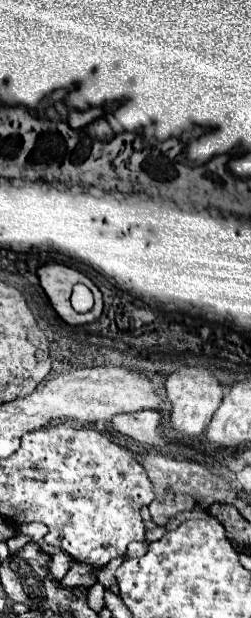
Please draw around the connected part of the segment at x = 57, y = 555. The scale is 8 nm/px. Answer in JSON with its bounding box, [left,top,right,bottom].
[37,539,73,581]

